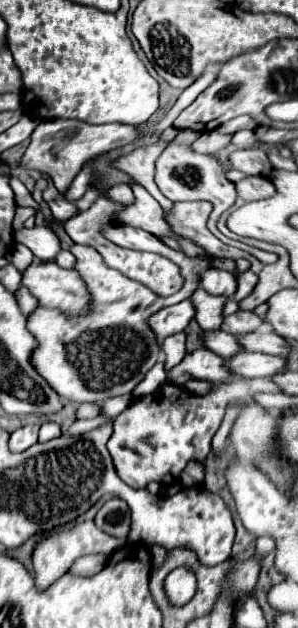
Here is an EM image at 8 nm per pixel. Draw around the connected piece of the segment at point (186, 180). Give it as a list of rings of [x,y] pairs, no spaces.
[[[179,130],[175,142],[159,156],[159,160],[157,160],[157,174],[155,174],[155,182],[157,182],[159,190],[165,194],[163,188],[169,188],[165,196],[173,202],[188,200],[211,202],[211,204],[213,204],[213,212],[211,212],[209,216],[209,230],[211,230],[219,240],[223,240],[223,242],[227,242],[227,244],[231,244],[231,246],[235,246],[235,248],[247,250],[249,254],[253,254],[253,256],[259,258],[261,262],[267,262],[267,264],[275,262],[275,260],[277,260],[277,254],[259,250],[259,248],[255,248],[255,246],[247,246],[247,244],[243,244],[243,242],[239,242],[239,240],[225,238],[225,236],[219,232],[217,221],[225,210],[229,210],[229,208],[235,204],[235,200],[237,200],[237,190],[235,190],[235,184],[233,184],[231,180],[227,180],[227,170],[229,170],[229,168],[227,168],[219,158],[215,158],[213,154],[195,152],[195,150],[191,148],[191,144],[193,144],[197,138],[199,138],[199,132],[195,132],[195,130]]]

